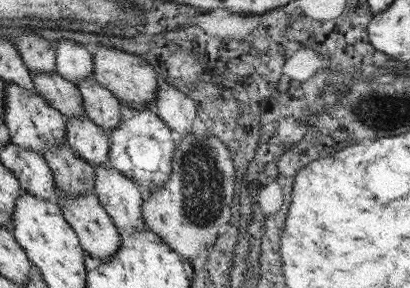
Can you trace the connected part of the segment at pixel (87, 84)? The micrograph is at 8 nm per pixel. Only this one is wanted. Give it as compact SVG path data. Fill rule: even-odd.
M86 77L78 83L74 83L84 99L86 117L96 123L100 129L110 133L120 125L120 111L118 111L118 99L114 93L102 85L96 83L96 79Z

